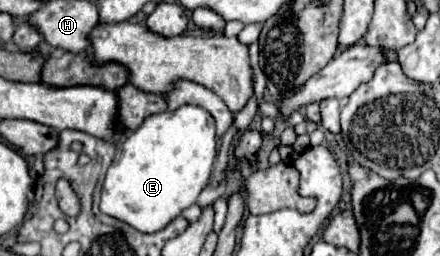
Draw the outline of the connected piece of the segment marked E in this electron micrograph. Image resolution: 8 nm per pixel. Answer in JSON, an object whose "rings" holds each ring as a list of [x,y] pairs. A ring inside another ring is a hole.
{"rings":[[[184,104],[174,112],[148,116],[122,144],[102,184],[100,210],[140,232],[158,232],[184,208],[196,204],[216,158],[214,120],[204,108]]]}

